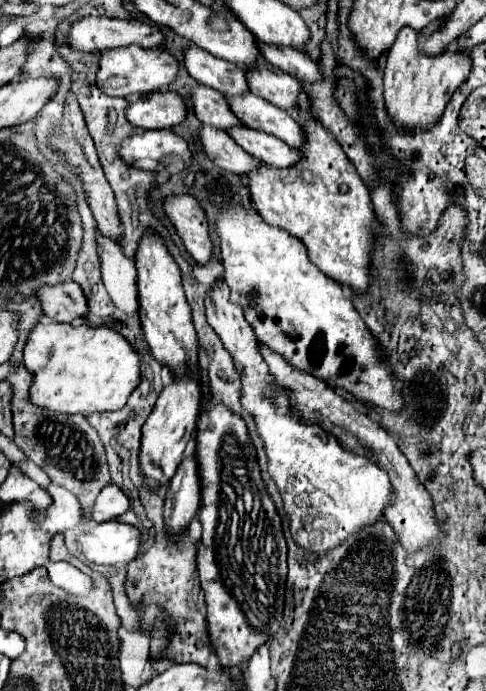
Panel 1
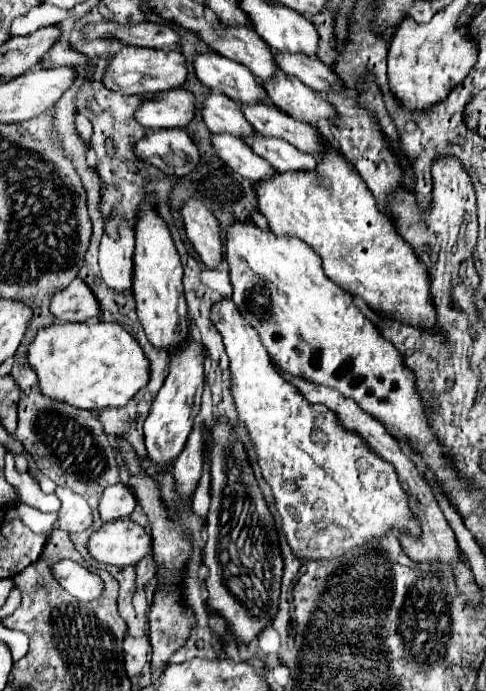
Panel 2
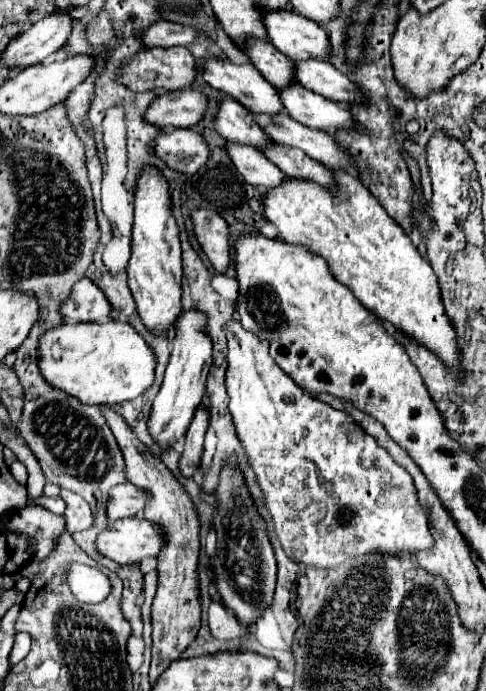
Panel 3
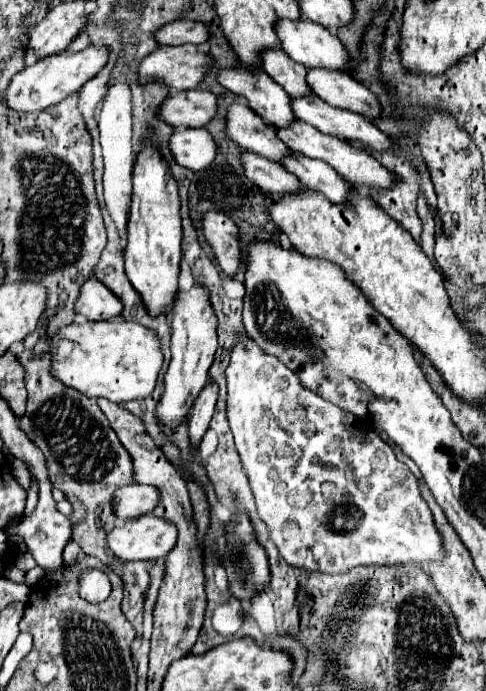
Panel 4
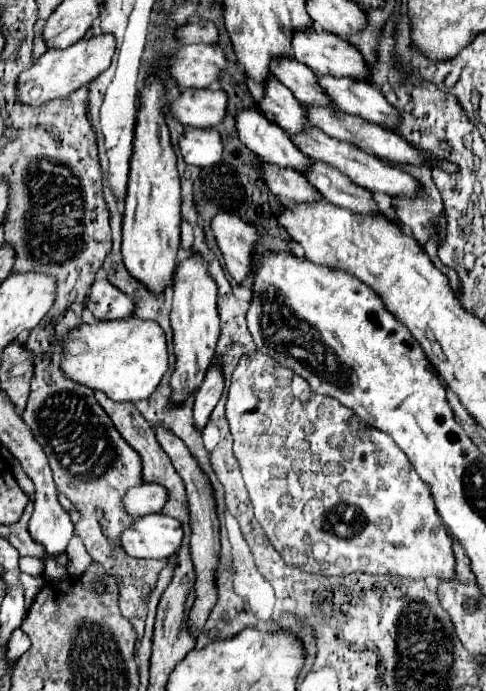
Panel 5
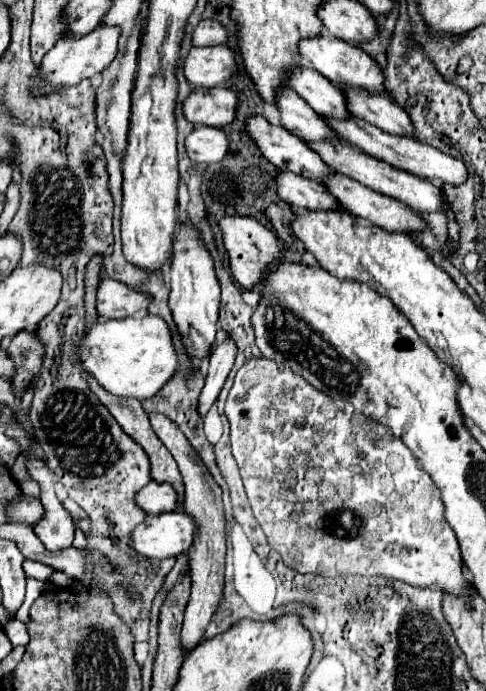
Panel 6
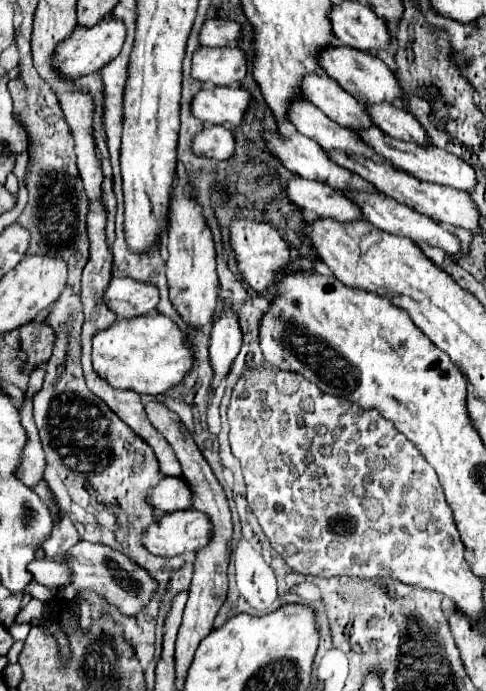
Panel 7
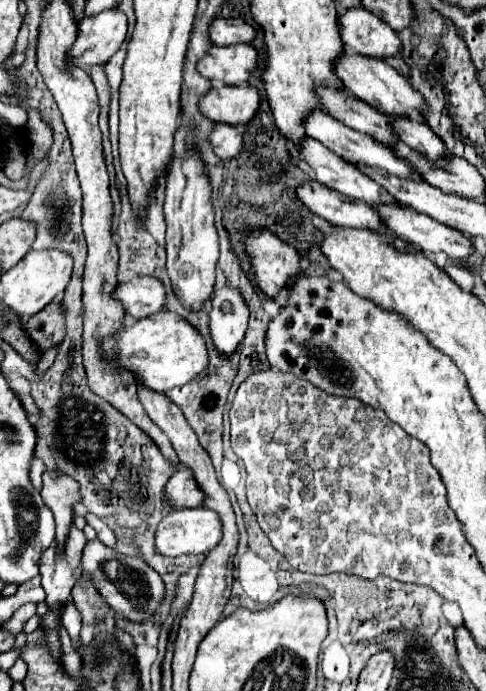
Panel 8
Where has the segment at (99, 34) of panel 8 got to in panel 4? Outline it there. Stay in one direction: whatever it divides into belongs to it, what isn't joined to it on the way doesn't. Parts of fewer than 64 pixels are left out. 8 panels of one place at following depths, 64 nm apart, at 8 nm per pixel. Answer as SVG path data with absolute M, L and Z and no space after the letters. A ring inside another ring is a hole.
M90 44L88 48L78 52L60 52L60 54L44 56L36 64L26 66L22 72L18 72L12 78L6 92L6 104L20 112L38 112L52 104L58 104L72 92L78 92L90 78L94 78L106 66L108 54L110 54L108 46Z

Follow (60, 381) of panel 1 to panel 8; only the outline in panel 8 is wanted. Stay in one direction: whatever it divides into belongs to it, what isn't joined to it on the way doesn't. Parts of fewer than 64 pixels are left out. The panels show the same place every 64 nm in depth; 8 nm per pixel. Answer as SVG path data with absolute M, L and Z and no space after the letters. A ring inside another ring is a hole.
M156 312L156 316L140 318L132 326L126 326L122 334L108 336L100 344L108 356L118 356L118 364L144 380L144 384L156 392L168 392L174 386L184 386L208 368L208 348L204 336L188 320L176 312Z

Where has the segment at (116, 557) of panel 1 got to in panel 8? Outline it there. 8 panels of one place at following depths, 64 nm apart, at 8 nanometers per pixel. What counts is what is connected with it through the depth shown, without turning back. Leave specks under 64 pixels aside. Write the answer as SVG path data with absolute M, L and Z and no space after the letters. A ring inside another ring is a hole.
M206 506L172 510L162 518L162 522L156 528L156 550L166 556L208 554L212 548L218 546L220 540L222 540L222 520L218 512L212 512Z

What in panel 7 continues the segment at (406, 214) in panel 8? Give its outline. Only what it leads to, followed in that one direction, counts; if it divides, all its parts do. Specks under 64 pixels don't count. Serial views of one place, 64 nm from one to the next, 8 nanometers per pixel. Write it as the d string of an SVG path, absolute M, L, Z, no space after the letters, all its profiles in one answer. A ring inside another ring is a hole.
M344 192L348 198L356 200L356 204L360 204L364 208L364 216L368 216L368 220L384 230L384 232L390 232L390 234L398 234L398 236L406 236L410 238L412 242L424 242L426 246L430 248L442 248L446 254L454 256L454 254L460 254L460 238L446 230L442 224L436 224L430 216L420 216L420 212L412 212L412 208L408 208L406 204L400 204L384 194L378 194L378 196L372 196L372 194L356 194L356 192Z

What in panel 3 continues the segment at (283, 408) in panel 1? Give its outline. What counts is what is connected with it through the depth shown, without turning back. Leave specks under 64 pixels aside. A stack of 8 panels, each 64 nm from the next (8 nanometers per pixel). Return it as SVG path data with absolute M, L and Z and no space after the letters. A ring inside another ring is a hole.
M238 320L228 324L228 370L226 388L230 414L246 452L248 464L264 494L264 506L272 518L274 532L286 556L314 568L338 568L346 558L370 554L414 556L434 546L430 520L416 496L412 476L394 462L376 438L368 436L348 412L336 410L316 396L304 392L268 354L268 342L252 336Z

